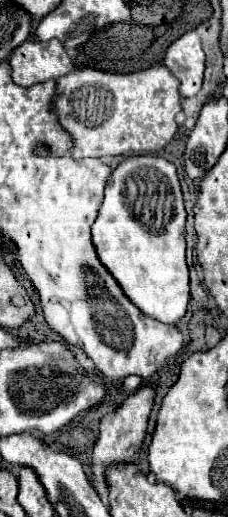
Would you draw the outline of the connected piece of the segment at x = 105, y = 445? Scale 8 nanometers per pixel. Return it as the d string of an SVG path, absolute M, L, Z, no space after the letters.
M142 384L142 388L138 388L134 394L130 394L118 410L114 410L114 412L110 412L102 418L100 438L98 438L98 442L94 446L94 454L92 454L94 480L104 480L106 478L104 472L110 464L132 460L132 456L138 452L138 448L142 446L142 442L146 438L148 418L150 418L150 412L152 412L152 406L154 406L154 398L156 398L156 386L154 384Z

